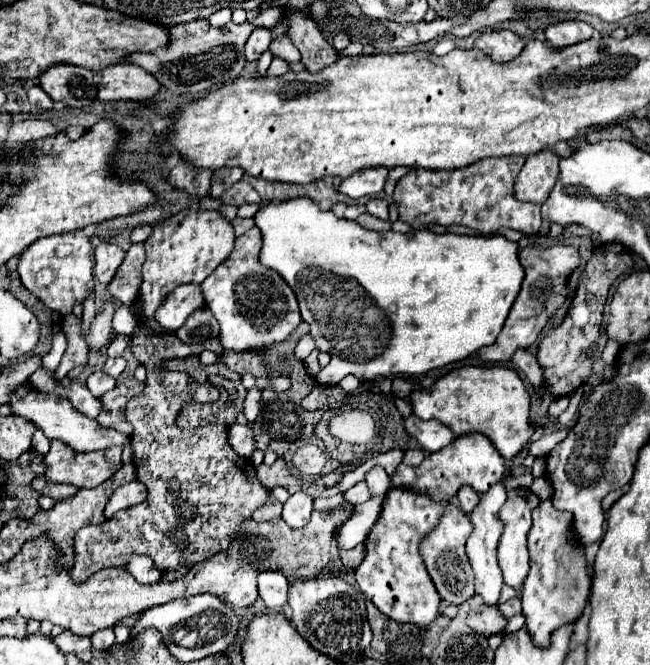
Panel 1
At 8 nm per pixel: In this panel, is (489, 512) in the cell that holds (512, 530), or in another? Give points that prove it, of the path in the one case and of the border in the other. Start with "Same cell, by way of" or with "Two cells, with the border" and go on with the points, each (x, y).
Two cells, with the border (504, 583), (496, 552), (503, 528), (499, 511), (505, 504), (507, 491)

